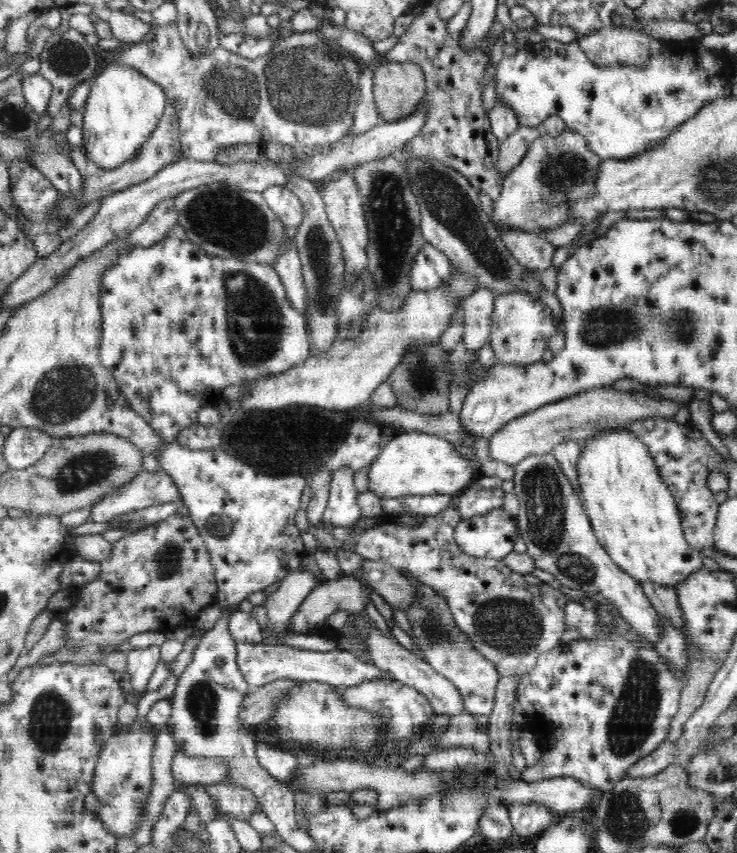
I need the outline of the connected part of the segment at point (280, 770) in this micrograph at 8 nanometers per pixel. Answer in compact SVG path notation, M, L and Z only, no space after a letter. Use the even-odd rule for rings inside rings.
M258 741L255 745L258 762L274 778L281 780L284 784L293 779L293 774L299 769L300 764L292 753L265 742Z

